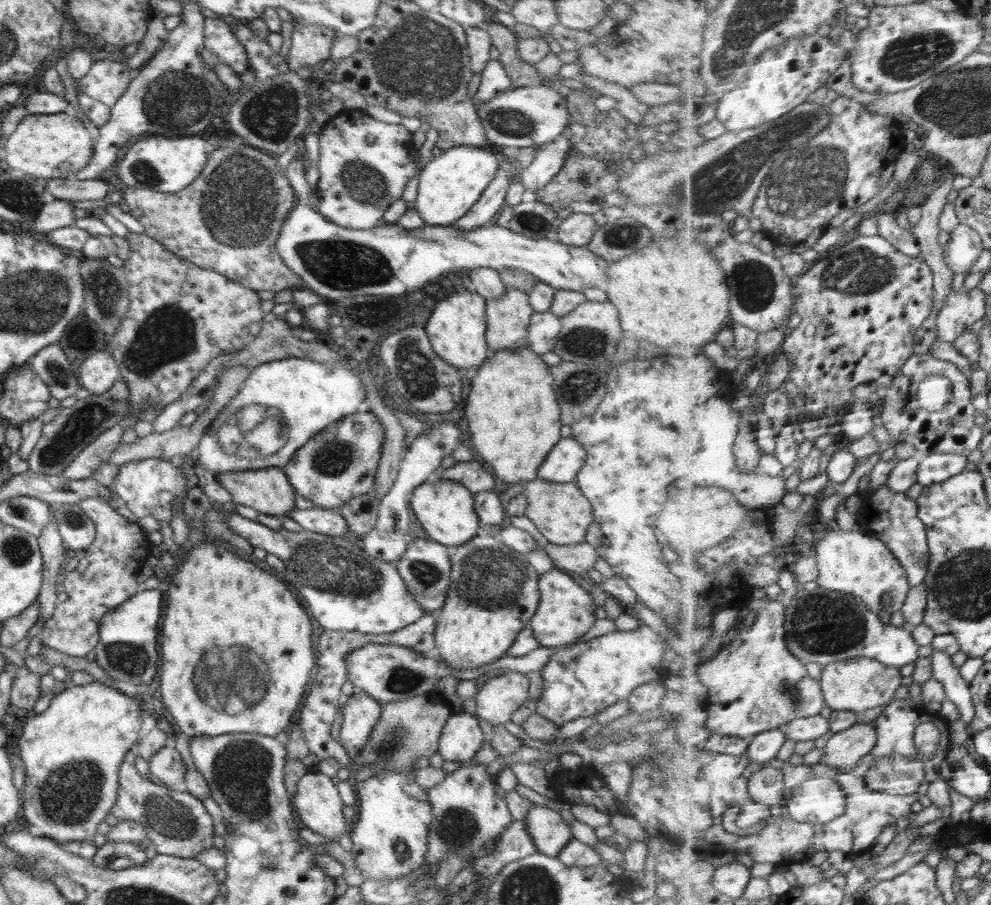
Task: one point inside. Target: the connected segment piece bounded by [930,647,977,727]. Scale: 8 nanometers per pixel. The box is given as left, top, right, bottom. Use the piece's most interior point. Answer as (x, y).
(958, 689)

